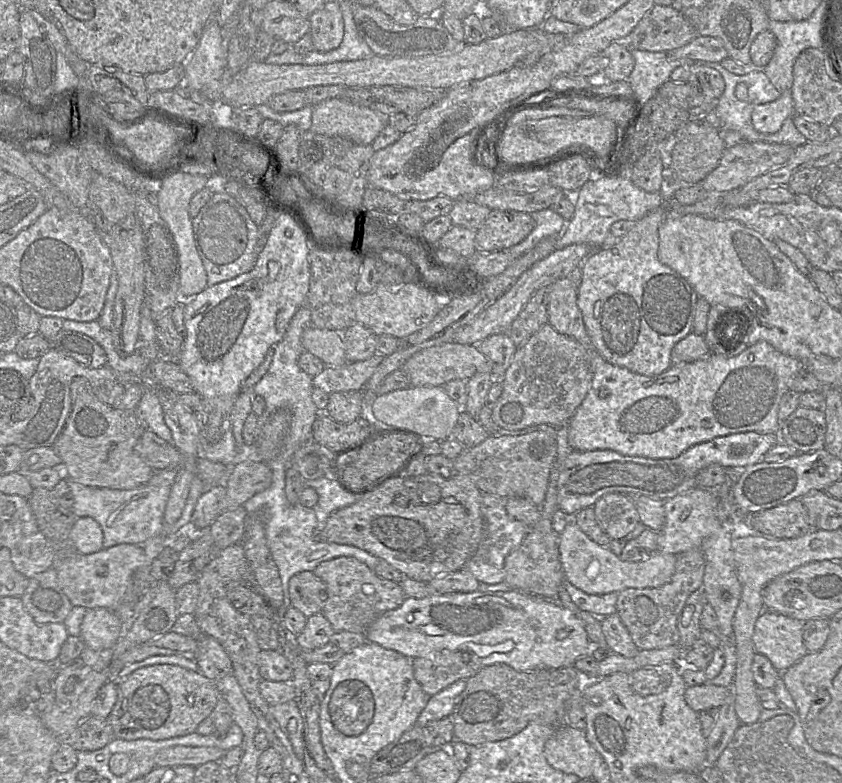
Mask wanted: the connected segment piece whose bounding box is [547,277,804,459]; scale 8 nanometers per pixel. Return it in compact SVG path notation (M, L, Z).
M567 277L561 278L551 284L548 288L548 323L559 333L570 336L580 342L586 349L593 371L591 387L580 406L576 409L574 415L568 422L568 440L574 451L593 451L593 450L613 450L622 455L641 456L651 459L672 459L678 457L685 450L693 445L710 441L720 436L740 432L757 432L760 434L776 434L779 430L778 409L782 396L789 390L788 382L790 378L804 368L803 364L790 356L787 356L766 341L759 341L736 356L725 356L722 354L709 353L706 357L684 364L671 365L666 371L657 376L646 376L628 370L607 362L593 344L586 326L583 321L581 310L577 304L578 289L574 283Z

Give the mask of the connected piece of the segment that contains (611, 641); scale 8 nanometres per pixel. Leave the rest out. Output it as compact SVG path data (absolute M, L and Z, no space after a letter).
M617 613L601 618L601 628L611 652L632 658L640 651Z

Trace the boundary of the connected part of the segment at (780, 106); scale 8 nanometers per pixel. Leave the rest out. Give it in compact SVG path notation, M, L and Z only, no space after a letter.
M786 90L780 97L770 103L757 105L751 114L754 129L762 134L778 132L783 122L794 115L794 105L791 90Z

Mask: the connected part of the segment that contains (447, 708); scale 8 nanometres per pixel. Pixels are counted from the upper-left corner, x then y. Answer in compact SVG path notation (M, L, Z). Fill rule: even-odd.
M461 679L437 694L430 696L426 707L417 719L417 725L425 727L432 721L450 717L457 698L464 691L466 680Z

